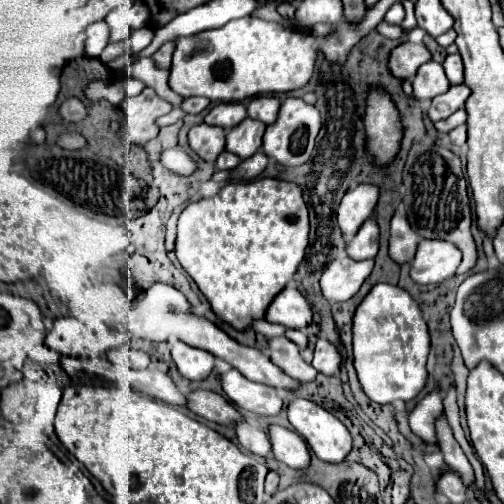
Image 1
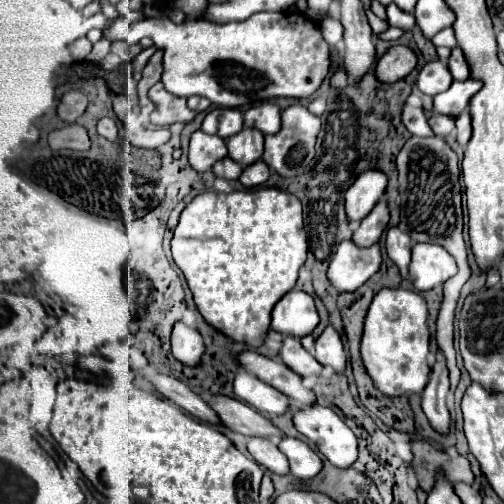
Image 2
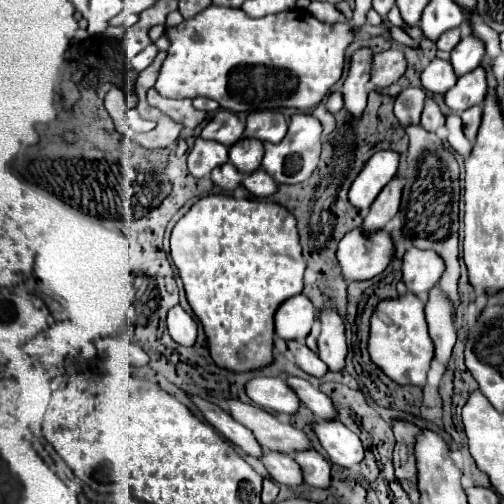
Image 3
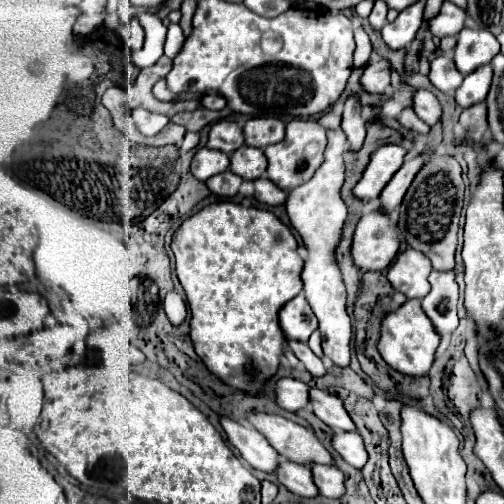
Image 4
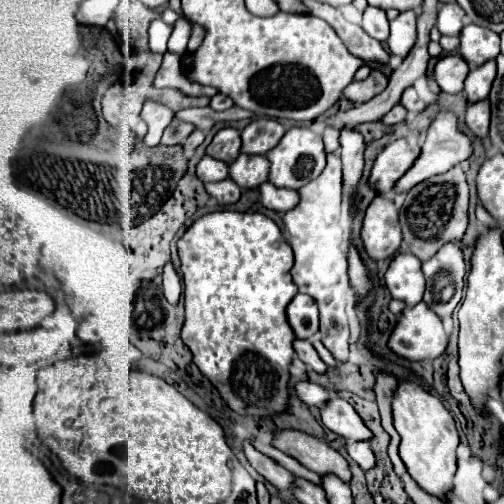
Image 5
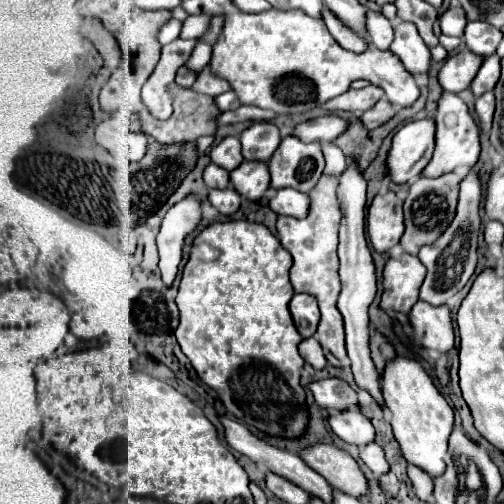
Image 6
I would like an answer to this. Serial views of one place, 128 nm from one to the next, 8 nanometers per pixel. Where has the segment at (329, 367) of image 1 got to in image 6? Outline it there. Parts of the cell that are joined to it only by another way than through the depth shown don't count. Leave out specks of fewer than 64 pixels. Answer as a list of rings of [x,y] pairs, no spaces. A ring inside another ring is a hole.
[[[322,176],[316,188],[312,190],[312,212],[304,220],[292,220],[286,216],[280,216],[276,222],[278,240],[280,244],[292,254],[294,264],[290,268],[290,282],[294,286],[294,292],[306,292],[312,294],[318,300],[320,308],[320,324],[316,330],[316,340],[322,344],[322,348],[330,350],[338,360],[346,358],[344,348],[344,322],[336,308],[336,300],[340,294],[340,278],[338,278],[338,228],[340,228],[340,204],[336,198],[338,180],[334,176]]]

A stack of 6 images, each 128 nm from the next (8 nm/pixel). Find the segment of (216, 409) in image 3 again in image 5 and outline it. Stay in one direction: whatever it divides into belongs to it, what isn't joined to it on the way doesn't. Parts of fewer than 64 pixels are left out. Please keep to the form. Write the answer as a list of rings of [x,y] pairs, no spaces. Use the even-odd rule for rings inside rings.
[[[244,444],[244,454],[248,462],[252,464],[252,468],[258,474],[262,474],[274,488],[278,488],[280,492],[292,492],[294,476],[290,472],[284,472],[284,468],[280,468],[274,460],[268,460],[268,456],[256,452],[252,444]]]

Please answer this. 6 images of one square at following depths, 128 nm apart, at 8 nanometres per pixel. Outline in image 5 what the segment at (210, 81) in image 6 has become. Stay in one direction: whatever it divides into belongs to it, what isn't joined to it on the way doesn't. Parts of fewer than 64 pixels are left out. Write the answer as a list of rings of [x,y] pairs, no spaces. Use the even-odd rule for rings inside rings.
[[[192,24],[192,36],[190,36],[190,42],[188,42],[188,48],[186,48],[186,52],[194,52],[200,44],[202,44],[202,40],[204,40],[204,28],[197,24]],[[168,50],[163,55],[162,66],[160,72],[154,78],[154,88],[178,88],[180,92],[188,94],[188,96],[214,96],[218,90],[212,86],[202,86],[198,82],[190,82],[184,78],[184,74],[180,72],[181,58],[175,53]],[[146,100],[144,108],[142,108],[142,118],[148,124],[148,134],[144,136],[144,144],[156,146],[156,144],[160,144],[164,128],[172,122],[174,112],[168,106],[162,106],[154,100]]]

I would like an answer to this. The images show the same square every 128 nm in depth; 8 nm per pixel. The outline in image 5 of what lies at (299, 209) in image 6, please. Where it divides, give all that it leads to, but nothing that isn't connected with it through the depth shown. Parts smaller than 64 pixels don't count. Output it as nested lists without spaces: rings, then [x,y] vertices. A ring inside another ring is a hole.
[[[264,182],[260,186],[260,202],[268,210],[284,214],[284,212],[296,208],[296,204],[300,202],[300,194],[298,194],[298,190],[282,190],[270,182]]]

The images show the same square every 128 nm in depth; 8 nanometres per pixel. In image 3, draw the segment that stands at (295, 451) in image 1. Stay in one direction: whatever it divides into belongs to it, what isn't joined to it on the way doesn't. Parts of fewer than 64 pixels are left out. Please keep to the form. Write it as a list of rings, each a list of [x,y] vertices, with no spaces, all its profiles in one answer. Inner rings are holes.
[[[298,452],[296,462],[304,472],[304,482],[316,488],[330,488],[330,464],[316,452]]]

